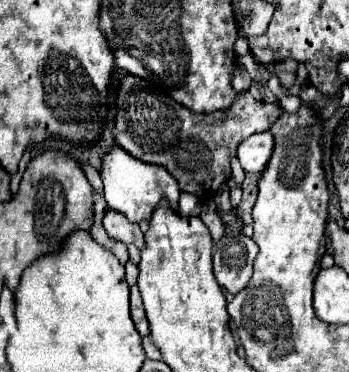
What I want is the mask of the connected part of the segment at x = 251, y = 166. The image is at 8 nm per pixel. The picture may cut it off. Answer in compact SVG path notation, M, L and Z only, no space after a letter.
M271 132L253 134L237 148L237 158L245 172L261 172L271 156L273 150L273 136Z

